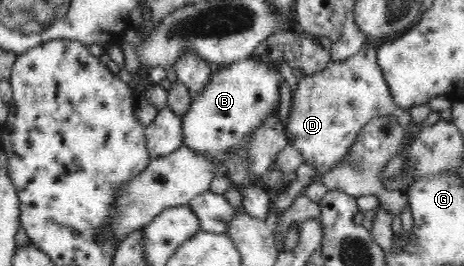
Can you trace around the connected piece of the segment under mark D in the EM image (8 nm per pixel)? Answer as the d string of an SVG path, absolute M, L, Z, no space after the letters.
M367 42L362 50L342 63L330 59L320 73L302 75L295 90L284 134L288 138L287 145L300 150L304 162L312 164L318 175L343 160L360 129L374 117L393 115L404 130L412 129L413 125L419 126L413 123L408 109L394 103L377 64L377 45L372 42Z

